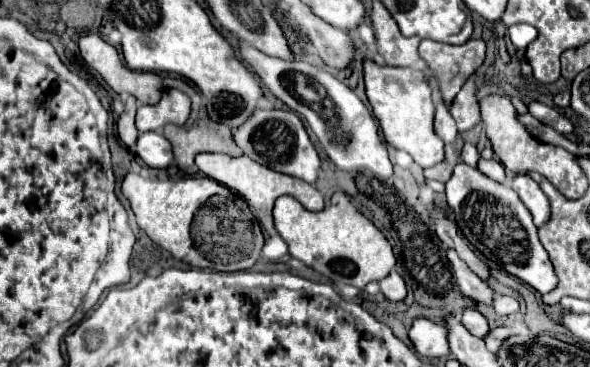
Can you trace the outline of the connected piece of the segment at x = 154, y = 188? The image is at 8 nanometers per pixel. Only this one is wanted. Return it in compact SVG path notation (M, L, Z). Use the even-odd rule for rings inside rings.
M129 173L121 187L123 195L131 201L131 207L137 217L137 225L155 241L159 247L167 249L175 259L191 265L191 267L211 267L211 261L205 259L195 247L191 239L191 221L197 209L211 195L231 197L231 191L209 177L183 177L179 181L161 181L161 179L145 179L137 173Z

